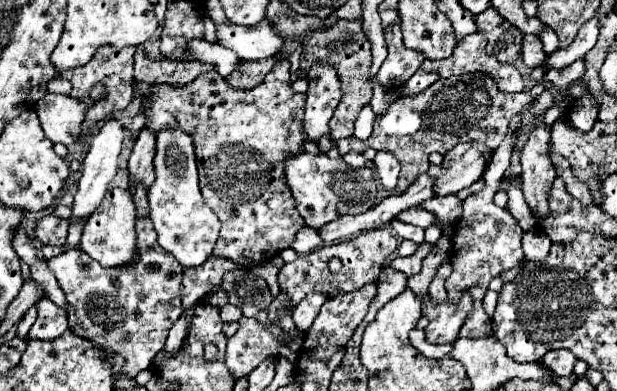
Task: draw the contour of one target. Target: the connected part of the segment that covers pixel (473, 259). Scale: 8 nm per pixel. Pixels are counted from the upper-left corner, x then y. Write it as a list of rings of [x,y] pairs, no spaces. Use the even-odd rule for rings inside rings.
[[[520,116],[512,118],[512,122],[508,126],[508,134],[502,140],[502,146],[498,146],[492,154],[492,162],[482,176],[486,180],[486,188],[464,200],[464,214],[452,226],[452,232],[454,232],[452,234],[452,248],[454,250],[452,250],[450,262],[452,262],[454,270],[452,270],[450,278],[446,280],[446,290],[452,296],[452,300],[456,300],[460,290],[464,290],[464,288],[468,288],[474,296],[474,310],[470,312],[470,316],[464,320],[464,324],[460,328],[460,336],[466,336],[466,338],[494,336],[494,322],[482,308],[484,292],[488,290],[488,284],[492,278],[500,276],[504,270],[514,268],[518,262],[524,260],[524,252],[522,252],[522,244],[520,244],[522,234],[524,234],[522,228],[518,226],[516,218],[506,208],[500,208],[492,202],[492,198],[496,194],[496,186],[498,186],[500,178],[504,176],[504,172],[510,164],[510,156],[512,156],[514,142],[516,142],[512,136],[514,136],[514,130],[518,128],[518,118]]]

